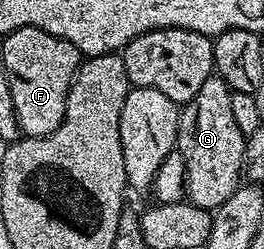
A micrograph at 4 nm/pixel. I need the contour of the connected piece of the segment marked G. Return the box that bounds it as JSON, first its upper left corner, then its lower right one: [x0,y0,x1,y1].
[175,76,247,211]

